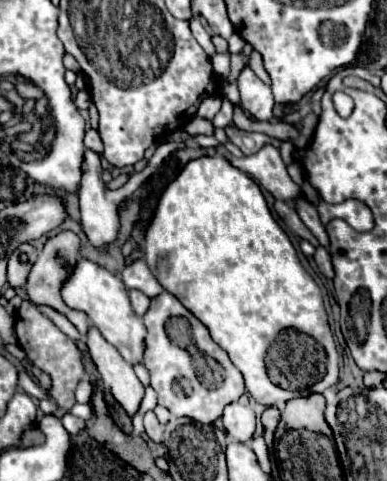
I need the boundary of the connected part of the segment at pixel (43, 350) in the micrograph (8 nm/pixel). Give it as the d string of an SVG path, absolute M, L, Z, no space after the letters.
M23 300L19 312L17 312L17 340L19 346L27 352L29 360L33 362L33 366L45 370L51 380L53 380L53 388L51 388L51 396L57 400L57 404L63 410L71 410L75 406L75 388L79 384L79 380L83 378L83 358L81 352L77 348L77 344L65 336L47 316L43 316L37 306L29 300Z

